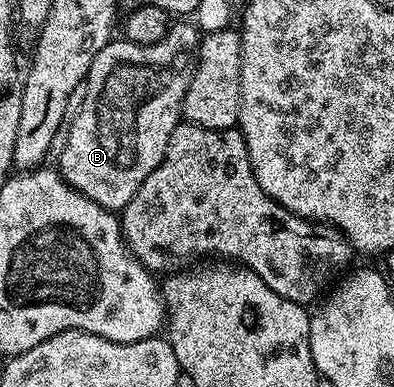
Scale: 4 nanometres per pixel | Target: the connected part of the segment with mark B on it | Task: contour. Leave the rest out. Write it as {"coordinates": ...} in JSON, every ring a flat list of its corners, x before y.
{"coordinates":[[177,21,170,26,169,32,163,37,163,41,159,41,155,45,110,41,106,47,99,49,95,61,91,61,89,78,84,82,85,96,83,97,83,105,79,109,79,113,68,120,67,145,63,149,61,156,59,156,59,163,61,163,59,164,59,170,62,177,69,183,69,186,75,188,76,191,81,191,91,201,95,201,95,205,105,207,114,213,120,212,121,208,127,205,127,201,131,201,131,197,135,197,135,189,139,189,139,185,143,185,143,181,147,181,151,169,155,169,159,165,159,161,163,161,163,157,167,153,167,145,169,144,171,133,176,129,177,124,182,122,185,94,191,85,191,77,195,66,195,52,198,46,198,28,192,22]]}

